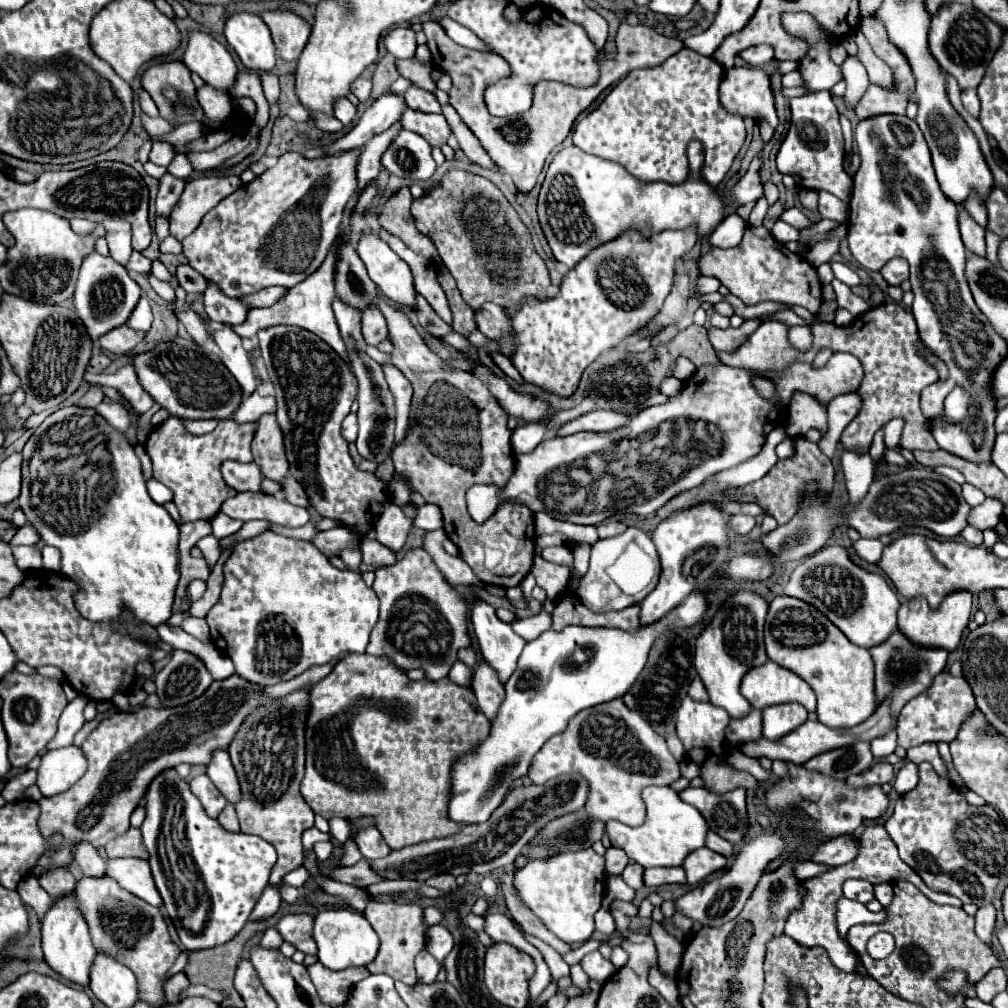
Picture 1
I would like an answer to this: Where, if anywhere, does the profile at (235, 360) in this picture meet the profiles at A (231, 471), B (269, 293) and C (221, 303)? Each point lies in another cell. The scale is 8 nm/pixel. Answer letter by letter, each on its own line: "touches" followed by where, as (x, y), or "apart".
A: apart
B: apart
C: touches (224, 324)

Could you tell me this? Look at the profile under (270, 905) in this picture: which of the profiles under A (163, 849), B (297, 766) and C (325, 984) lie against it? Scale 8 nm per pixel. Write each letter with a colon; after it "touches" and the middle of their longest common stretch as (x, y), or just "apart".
A: touches (256, 902)
B: touches (277, 888)
C: apart

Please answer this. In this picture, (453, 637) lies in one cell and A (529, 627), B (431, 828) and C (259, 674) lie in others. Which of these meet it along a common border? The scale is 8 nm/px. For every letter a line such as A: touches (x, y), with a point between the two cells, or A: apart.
A: apart
B: touches (388, 661)
C: touches (377, 619)

